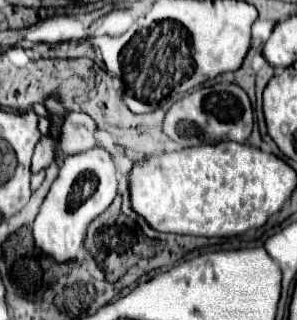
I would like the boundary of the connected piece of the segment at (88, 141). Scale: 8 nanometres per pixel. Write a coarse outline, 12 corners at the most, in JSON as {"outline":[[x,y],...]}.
{"outline":[[69,112],[61,128],[61,150],[75,154],[97,146],[95,122]]}

